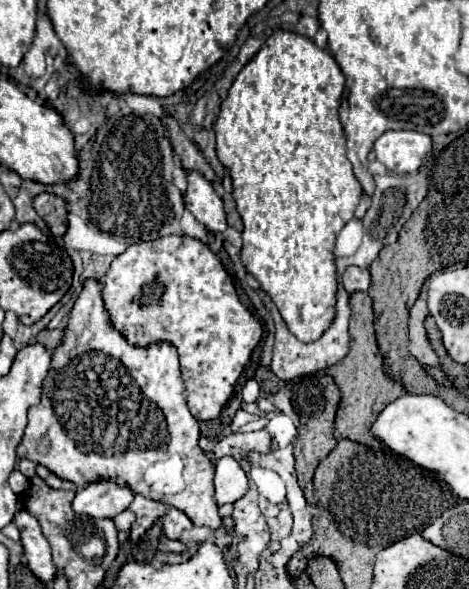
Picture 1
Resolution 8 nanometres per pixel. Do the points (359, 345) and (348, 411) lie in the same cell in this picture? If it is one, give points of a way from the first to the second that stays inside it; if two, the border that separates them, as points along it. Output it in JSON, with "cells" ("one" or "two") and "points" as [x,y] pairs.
{"cells":"one","points":[[360,405]]}

